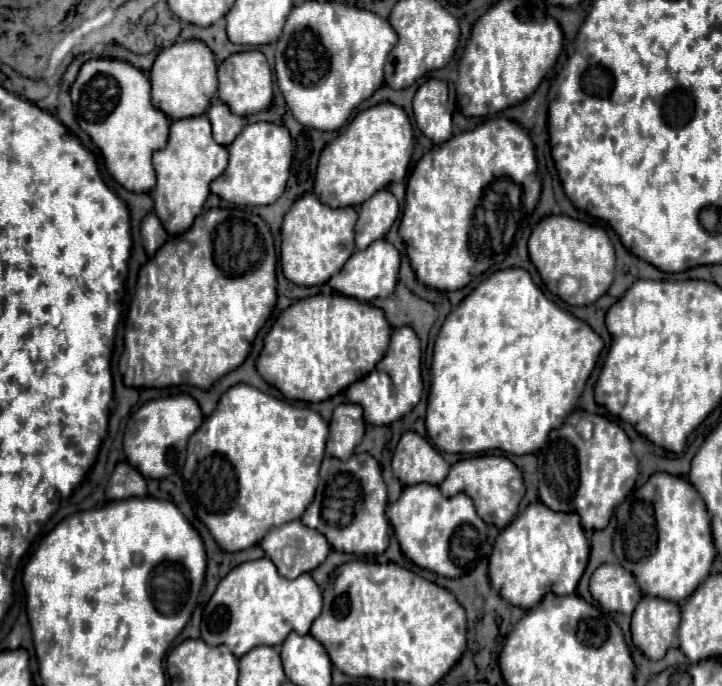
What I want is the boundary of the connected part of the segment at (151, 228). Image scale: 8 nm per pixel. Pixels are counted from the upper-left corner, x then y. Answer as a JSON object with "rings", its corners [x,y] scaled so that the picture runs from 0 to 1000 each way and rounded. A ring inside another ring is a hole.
{"rings":[[[208,309],[199,321],[197,321],[197,353],[202,362],[202,370],[211,376],[222,359],[227,359],[233,350],[233,341],[227,338],[219,315],[213,309]]]}

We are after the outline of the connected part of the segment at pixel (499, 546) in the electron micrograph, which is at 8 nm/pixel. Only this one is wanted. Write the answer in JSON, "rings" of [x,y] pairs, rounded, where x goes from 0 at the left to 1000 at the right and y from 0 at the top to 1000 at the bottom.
{"rings":[[[740,732],[690,778],[679,810],[679,851],[698,875],[731,889],[759,863],[773,869],[798,863],[814,819],[814,805],[814,790],[798,746],[765,746],[753,735]]]}

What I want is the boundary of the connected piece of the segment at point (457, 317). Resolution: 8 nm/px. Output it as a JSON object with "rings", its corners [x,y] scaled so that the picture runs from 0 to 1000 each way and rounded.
{"rings":[[[704,391],[704,394],[690,394],[684,397],[676,408],[670,408],[651,431],[645,431],[637,446],[626,452],[626,458],[618,464],[612,472],[604,501],[601,501],[601,522],[598,522],[598,566],[593,574],[593,601],[590,601],[590,627],[598,644],[615,656],[615,659],[632,659],[632,662],[668,662],[676,656],[695,656],[701,662],[734,662],[748,656],[759,643],[762,627],[776,624],[781,618],[781,609],[795,598],[814,548],[823,539],[823,531],[837,507],[834,493],[806,466],[792,461],[789,455],[778,452],[770,446],[765,437],[753,431],[753,426],[737,411],[734,399],[726,391]]]}

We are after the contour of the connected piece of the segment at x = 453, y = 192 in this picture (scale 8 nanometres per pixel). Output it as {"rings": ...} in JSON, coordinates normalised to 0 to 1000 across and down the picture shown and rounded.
{"rings":[[[704,172],[672,175],[651,192],[632,195],[620,207],[587,224],[565,259],[551,332],[551,341],[562,353],[568,388],[579,411],[601,423],[626,426],[643,420],[690,379],[695,382],[715,350],[723,347],[745,297],[748,268],[742,259],[734,259],[740,248],[742,227],[731,192]]]}

